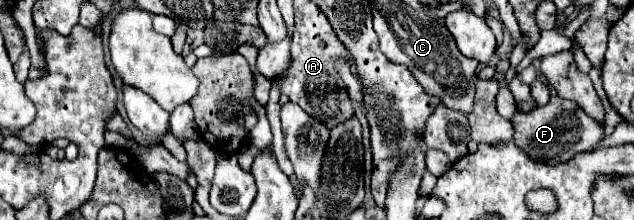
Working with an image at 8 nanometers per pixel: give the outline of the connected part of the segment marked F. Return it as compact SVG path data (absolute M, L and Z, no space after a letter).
M558 94L550 98L546 106L534 108L534 112L518 114L512 118L514 124L514 142L520 150L524 150L530 158L546 164L558 164L572 158L576 152L596 148L604 138L604 126L592 120L580 106L570 104L570 100L560 98Z

